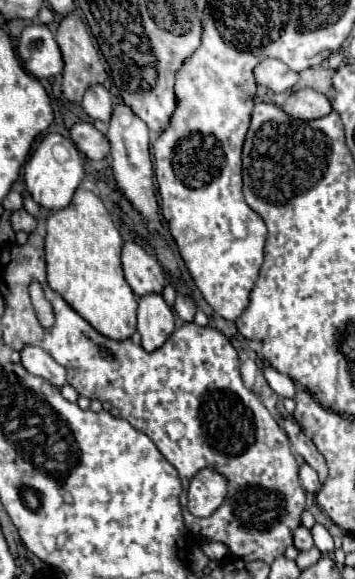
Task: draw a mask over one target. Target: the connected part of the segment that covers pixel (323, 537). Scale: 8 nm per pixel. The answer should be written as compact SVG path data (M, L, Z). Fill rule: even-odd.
M316 524L316 526L312 528L312 536L314 536L314 544L316 544L316 548L318 548L320 552L330 554L330 552L334 550L334 540L332 540L330 532L328 532L322 524Z

